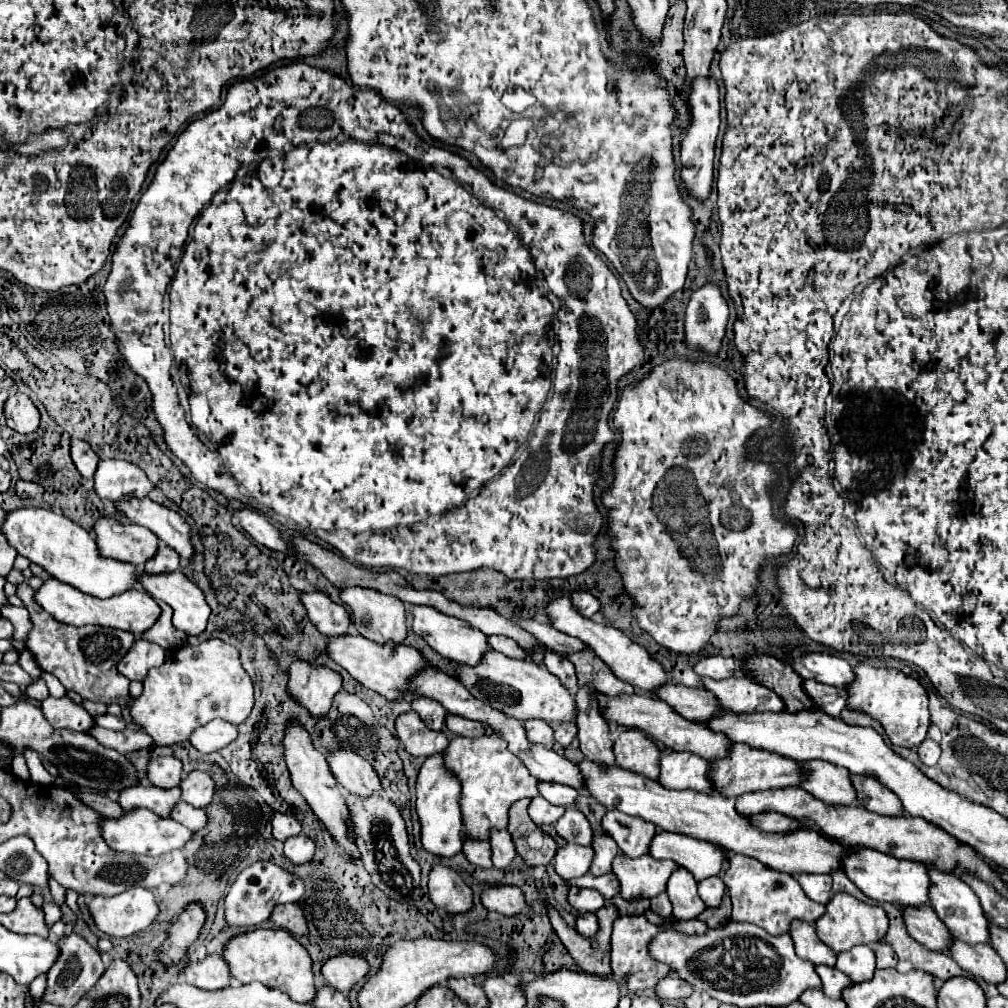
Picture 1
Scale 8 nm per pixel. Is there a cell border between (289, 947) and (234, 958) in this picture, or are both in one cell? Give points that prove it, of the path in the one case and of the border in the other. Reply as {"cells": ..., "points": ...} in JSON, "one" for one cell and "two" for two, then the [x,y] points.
{"cells":"one","points":[[257,952]]}

